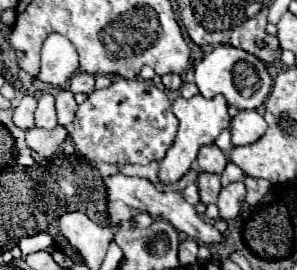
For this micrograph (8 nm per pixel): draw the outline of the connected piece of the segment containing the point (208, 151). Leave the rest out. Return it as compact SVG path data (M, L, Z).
M214 144L204 146L198 152L198 166L202 172L210 172L210 174L222 174L224 168L228 164L228 158L224 156L224 152L220 148L216 148Z

